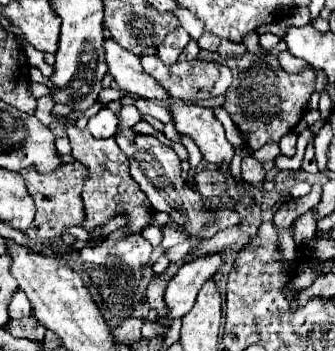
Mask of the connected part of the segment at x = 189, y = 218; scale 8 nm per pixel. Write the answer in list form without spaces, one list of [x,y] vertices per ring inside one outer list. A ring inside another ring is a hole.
[[[125,130],[115,140],[117,140],[119,148],[127,154],[131,176],[139,184],[139,188],[147,194],[151,206],[159,212],[167,212],[171,216],[171,220],[177,226],[181,226],[189,236],[199,236],[201,240],[209,240],[219,230],[239,224],[239,214],[235,210],[205,208],[201,194],[193,188],[189,188],[187,182],[181,178],[181,160],[169,146],[161,144],[153,136],[133,136],[133,130]]]

